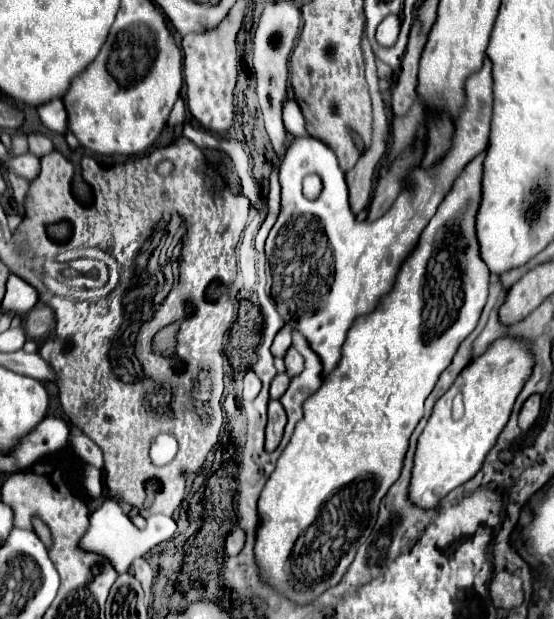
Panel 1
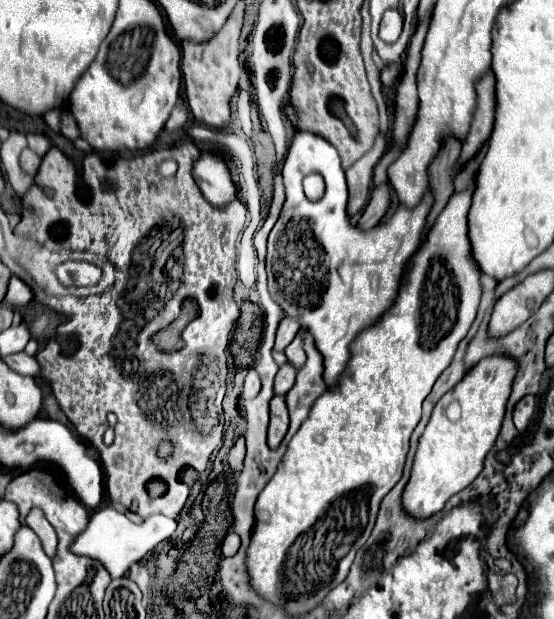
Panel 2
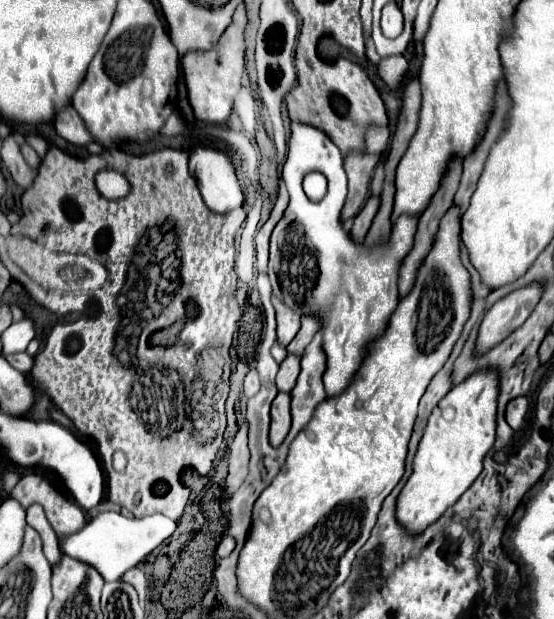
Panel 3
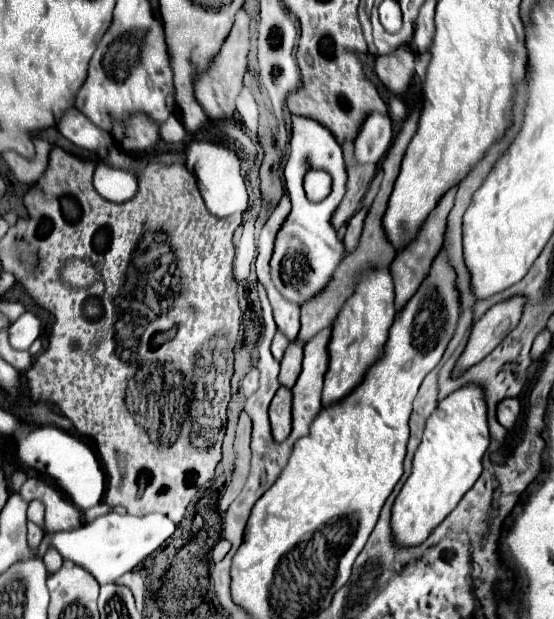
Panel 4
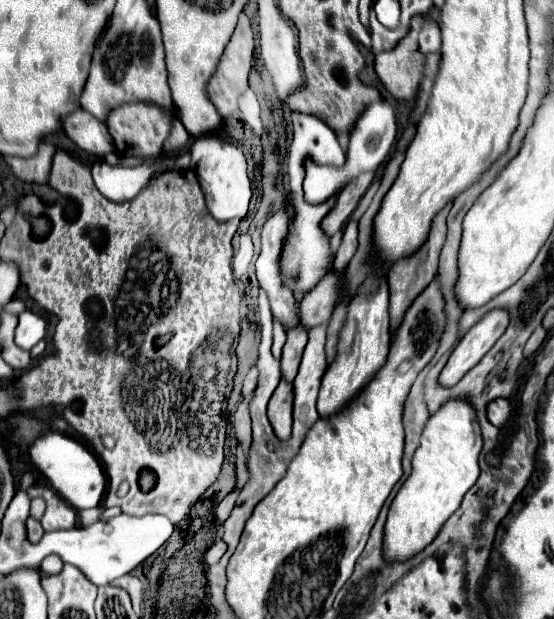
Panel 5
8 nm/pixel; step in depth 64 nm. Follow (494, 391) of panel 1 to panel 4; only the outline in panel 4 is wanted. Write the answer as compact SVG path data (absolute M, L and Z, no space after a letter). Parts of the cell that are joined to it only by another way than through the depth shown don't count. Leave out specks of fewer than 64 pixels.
M466 384L438 402L438 408L426 420L422 442L414 454L414 468L410 478L404 482L400 494L392 506L392 532L400 546L422 544L428 534L456 508L460 498L474 486L482 472L482 456L490 446L490 430L488 430L488 404L484 396L484 388L480 384Z

